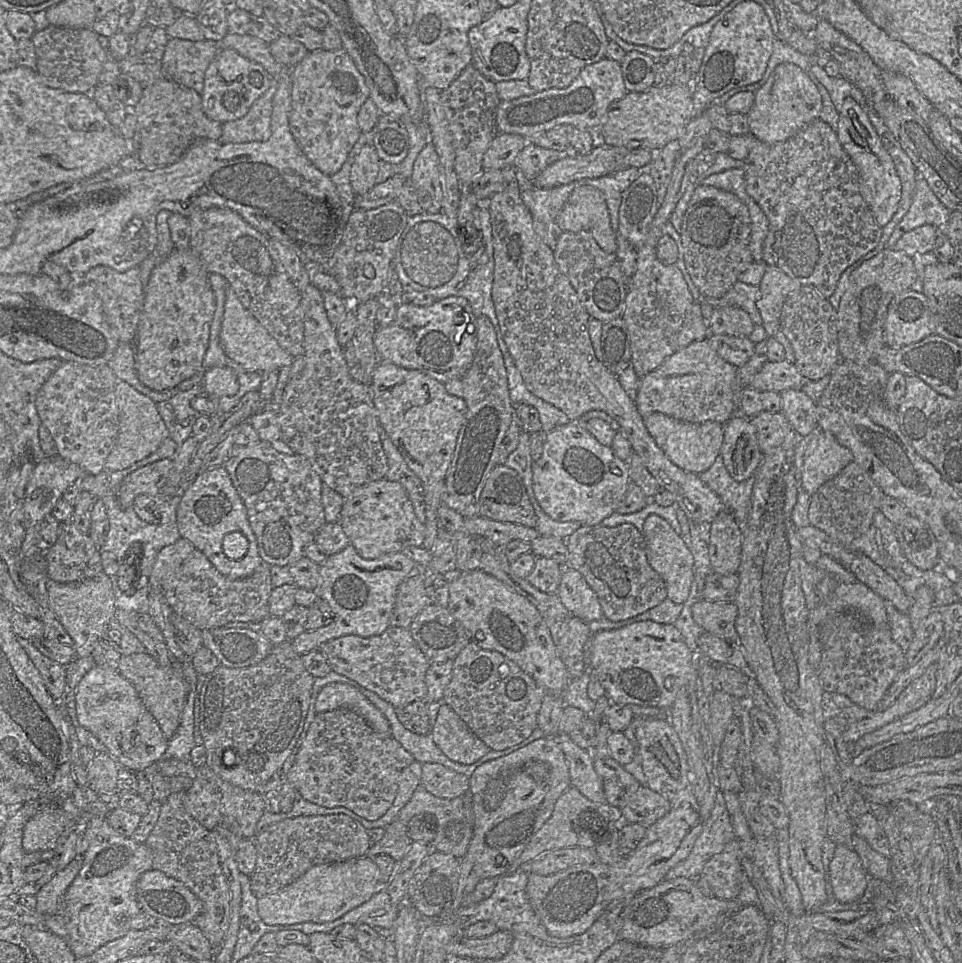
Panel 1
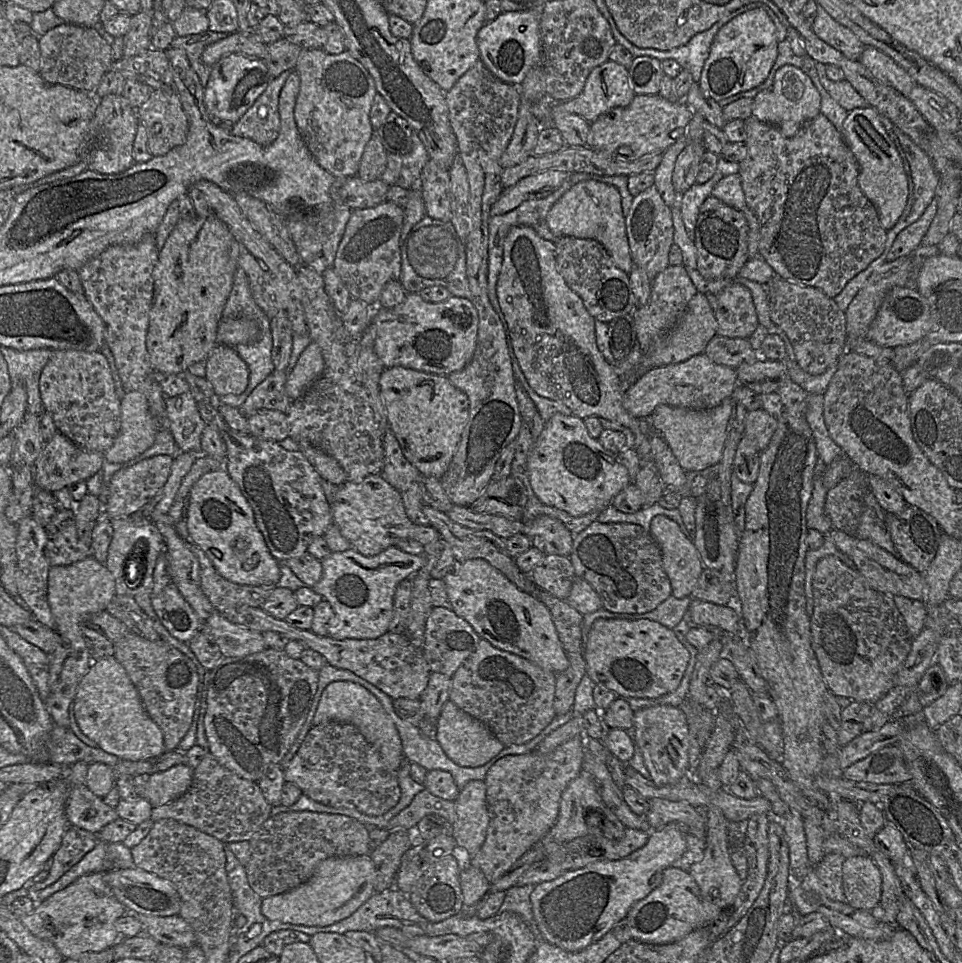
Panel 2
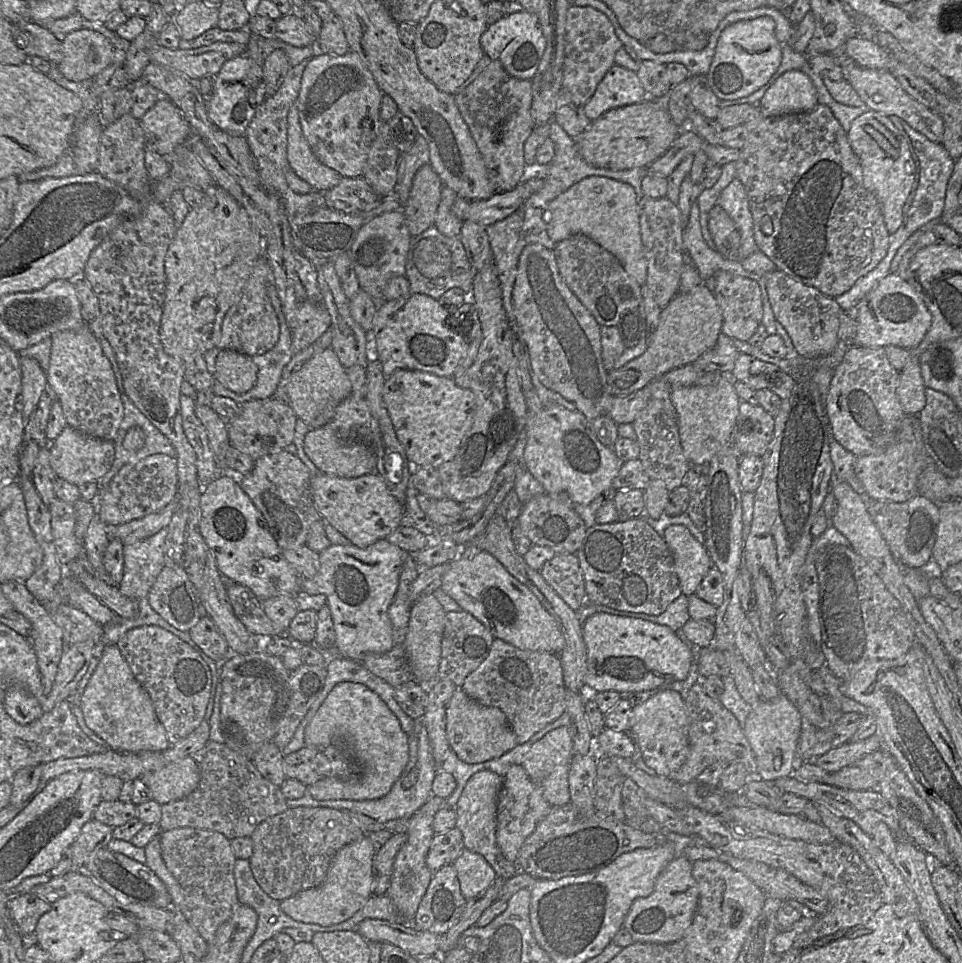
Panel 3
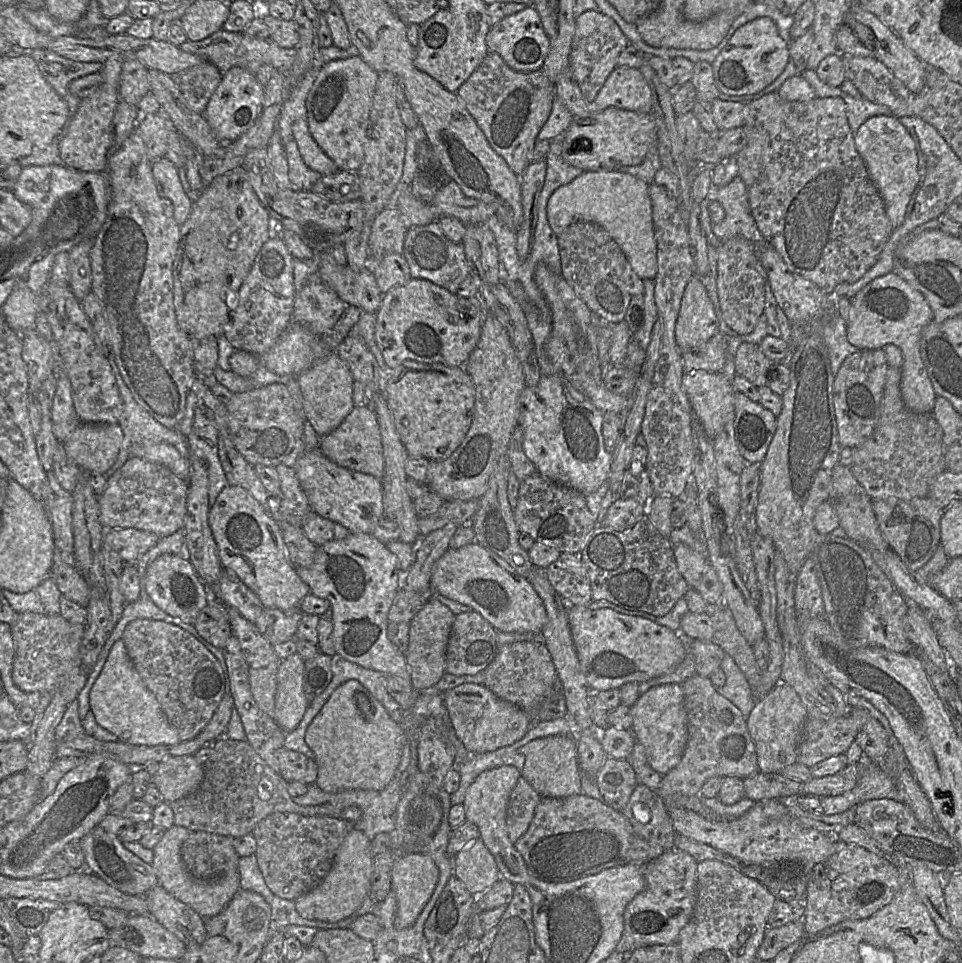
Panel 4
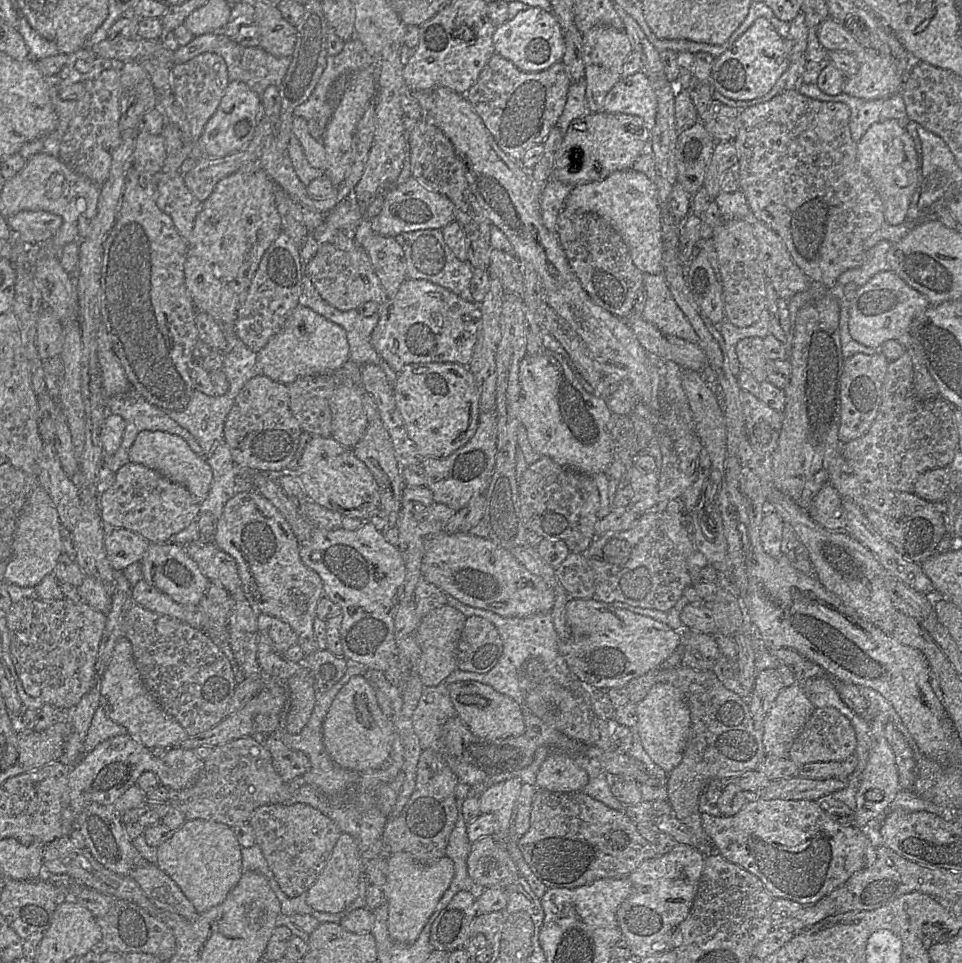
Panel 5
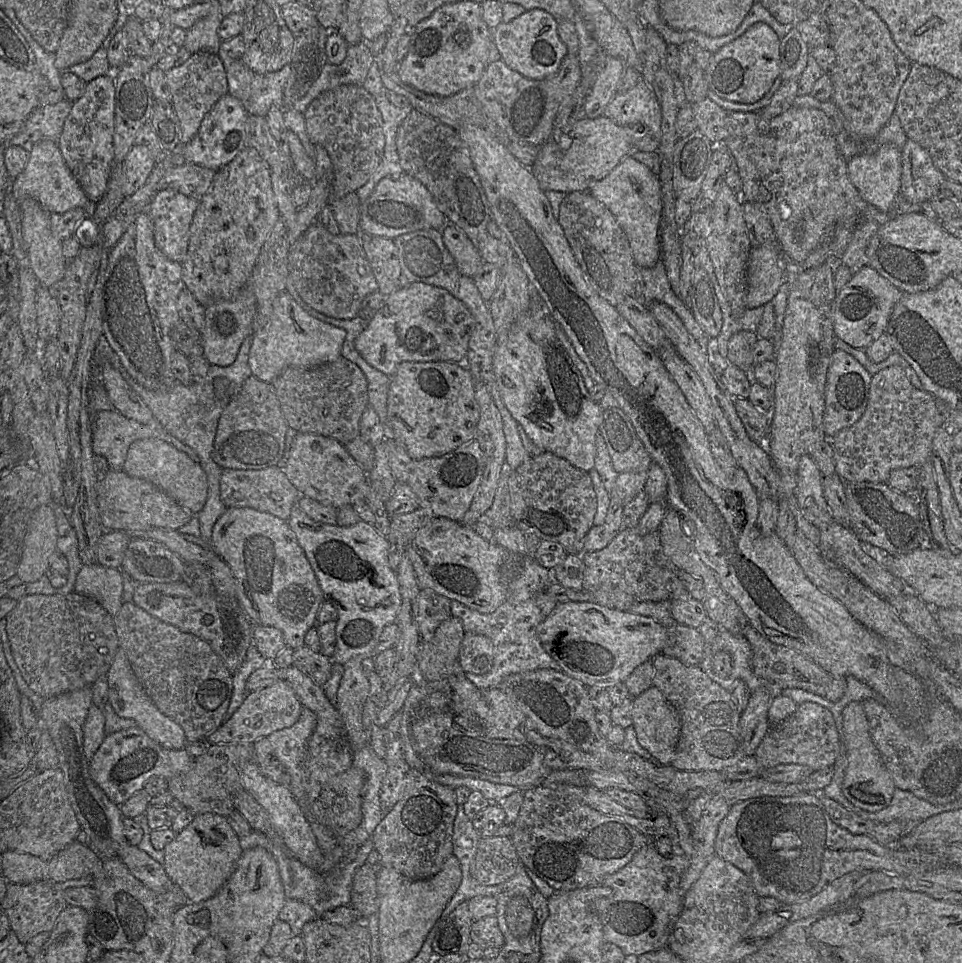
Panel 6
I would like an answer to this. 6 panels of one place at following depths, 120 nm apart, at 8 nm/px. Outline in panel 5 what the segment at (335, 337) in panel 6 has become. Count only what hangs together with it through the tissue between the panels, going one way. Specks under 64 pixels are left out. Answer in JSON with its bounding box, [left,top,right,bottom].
[256,305,349,385]

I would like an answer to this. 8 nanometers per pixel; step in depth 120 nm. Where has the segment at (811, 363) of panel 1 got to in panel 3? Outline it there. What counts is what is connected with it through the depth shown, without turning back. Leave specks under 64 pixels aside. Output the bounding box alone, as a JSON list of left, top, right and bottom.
[764,268,843,357]

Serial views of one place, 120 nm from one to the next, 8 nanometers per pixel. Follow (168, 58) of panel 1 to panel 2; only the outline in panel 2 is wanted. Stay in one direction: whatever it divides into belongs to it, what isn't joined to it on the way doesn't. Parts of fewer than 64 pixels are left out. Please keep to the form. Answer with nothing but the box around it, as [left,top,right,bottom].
[169,29,230,87]

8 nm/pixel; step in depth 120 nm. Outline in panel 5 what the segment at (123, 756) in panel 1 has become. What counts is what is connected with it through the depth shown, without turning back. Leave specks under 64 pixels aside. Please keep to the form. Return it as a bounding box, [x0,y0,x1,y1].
[100,636,189,749]

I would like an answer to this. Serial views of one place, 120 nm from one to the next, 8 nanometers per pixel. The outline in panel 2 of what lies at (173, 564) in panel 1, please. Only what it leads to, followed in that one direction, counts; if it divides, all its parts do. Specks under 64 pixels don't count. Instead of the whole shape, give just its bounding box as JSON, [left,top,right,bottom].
[189,540,275,617]

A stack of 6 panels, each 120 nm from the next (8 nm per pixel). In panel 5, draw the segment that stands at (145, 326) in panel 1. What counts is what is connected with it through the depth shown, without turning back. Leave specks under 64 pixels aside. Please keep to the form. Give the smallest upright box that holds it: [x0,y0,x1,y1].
[184,160,282,327]

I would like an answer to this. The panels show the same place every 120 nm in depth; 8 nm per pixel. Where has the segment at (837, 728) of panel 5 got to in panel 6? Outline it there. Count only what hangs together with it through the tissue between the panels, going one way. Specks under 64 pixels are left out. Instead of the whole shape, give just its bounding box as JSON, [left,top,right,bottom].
[755,702,838,771]

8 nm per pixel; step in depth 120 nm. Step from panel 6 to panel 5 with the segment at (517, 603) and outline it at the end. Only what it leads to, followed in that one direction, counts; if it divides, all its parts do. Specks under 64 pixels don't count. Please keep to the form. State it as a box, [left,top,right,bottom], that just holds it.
[444,597,585,706]

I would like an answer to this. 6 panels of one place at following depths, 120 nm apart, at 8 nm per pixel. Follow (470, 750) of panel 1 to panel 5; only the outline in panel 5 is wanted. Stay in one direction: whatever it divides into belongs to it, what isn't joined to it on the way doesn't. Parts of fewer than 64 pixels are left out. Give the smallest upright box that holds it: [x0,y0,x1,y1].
[448,681,525,740]

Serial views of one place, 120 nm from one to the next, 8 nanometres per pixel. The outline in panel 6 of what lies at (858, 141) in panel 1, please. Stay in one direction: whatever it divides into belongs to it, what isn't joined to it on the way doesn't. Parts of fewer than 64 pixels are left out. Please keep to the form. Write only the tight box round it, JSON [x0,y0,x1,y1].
[847,144,901,212]

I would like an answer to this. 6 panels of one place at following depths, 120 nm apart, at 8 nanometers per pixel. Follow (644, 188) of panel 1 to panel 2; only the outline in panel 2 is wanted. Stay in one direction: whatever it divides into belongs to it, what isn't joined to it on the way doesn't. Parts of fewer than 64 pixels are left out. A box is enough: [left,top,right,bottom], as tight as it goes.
[625,185,674,280]

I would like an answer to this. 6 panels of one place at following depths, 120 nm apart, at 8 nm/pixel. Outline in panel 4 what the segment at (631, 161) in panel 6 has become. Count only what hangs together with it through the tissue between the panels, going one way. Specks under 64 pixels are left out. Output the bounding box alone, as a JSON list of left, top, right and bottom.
[547,171,657,279]

